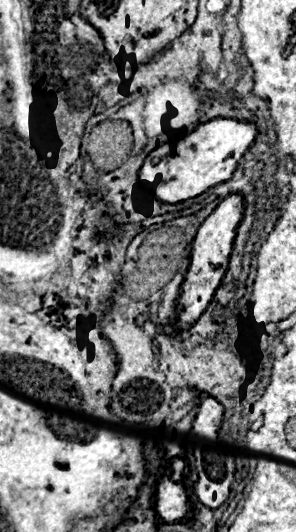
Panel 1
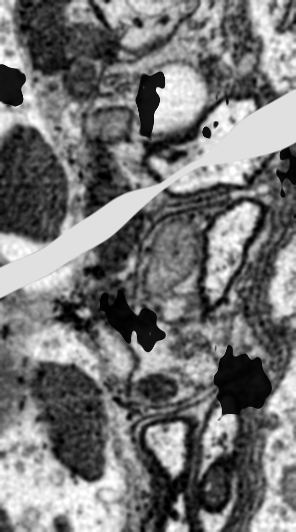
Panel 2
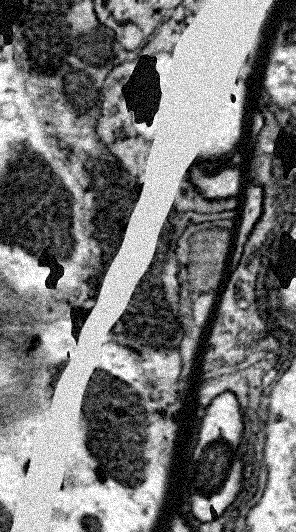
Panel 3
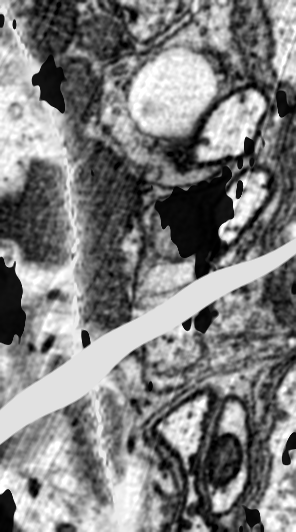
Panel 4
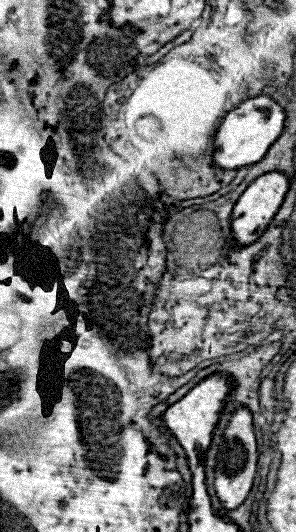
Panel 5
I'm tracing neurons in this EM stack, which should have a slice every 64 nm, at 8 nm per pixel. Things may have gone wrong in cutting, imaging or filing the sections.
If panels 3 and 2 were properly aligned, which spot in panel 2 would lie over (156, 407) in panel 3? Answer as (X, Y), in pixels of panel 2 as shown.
(117, 402)

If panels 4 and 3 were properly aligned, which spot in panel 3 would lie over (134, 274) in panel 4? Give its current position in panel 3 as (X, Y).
(185, 306)

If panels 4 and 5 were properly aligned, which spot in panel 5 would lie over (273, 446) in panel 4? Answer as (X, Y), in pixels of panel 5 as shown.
(278, 446)

